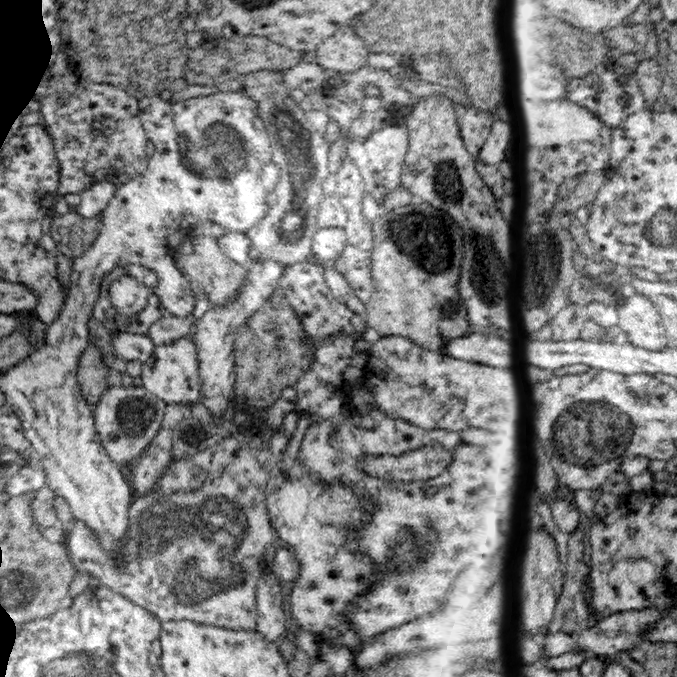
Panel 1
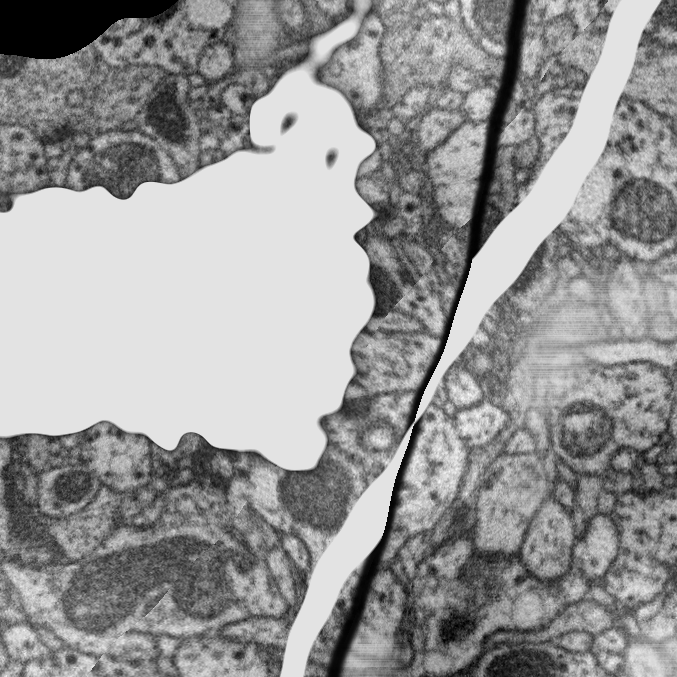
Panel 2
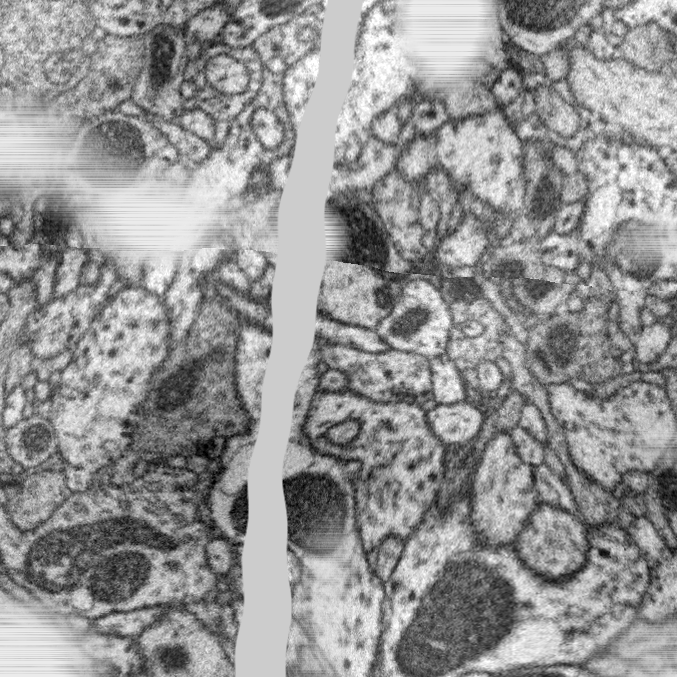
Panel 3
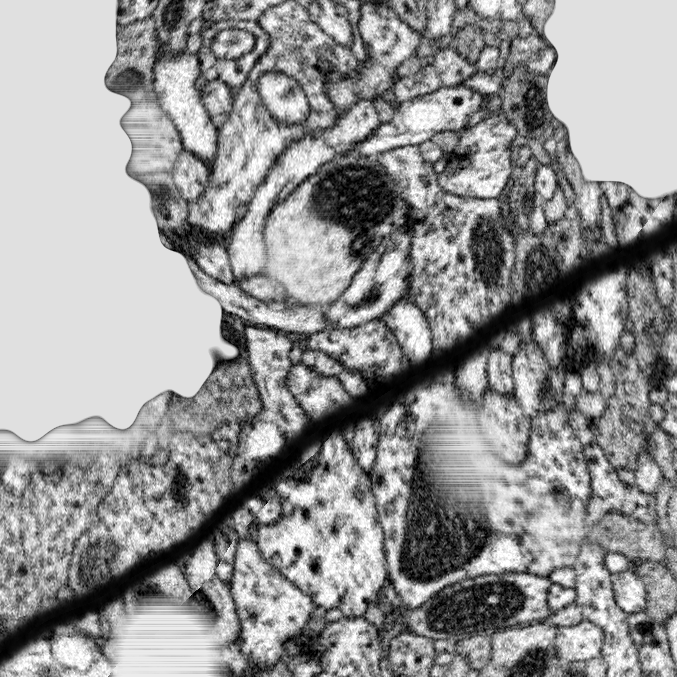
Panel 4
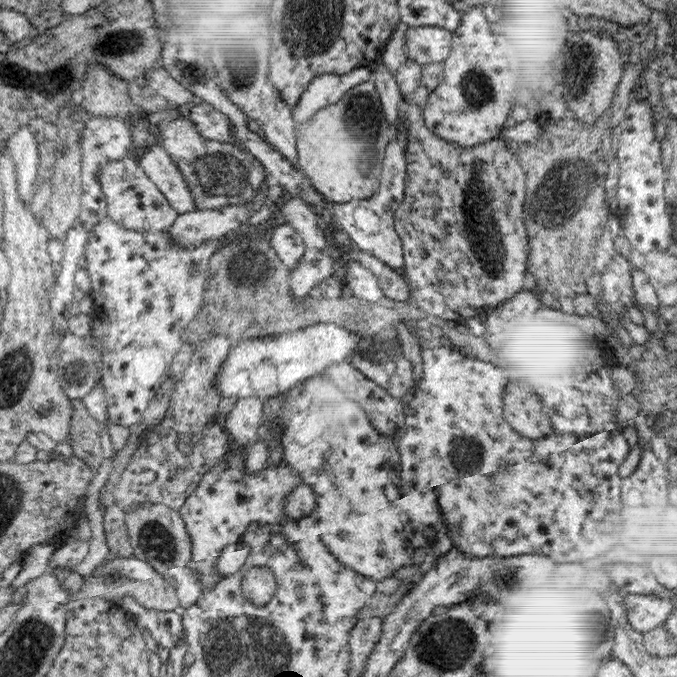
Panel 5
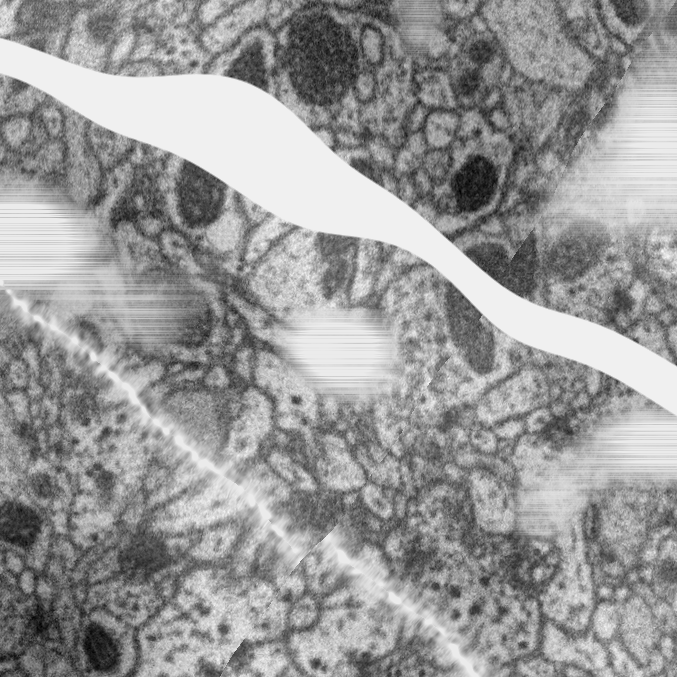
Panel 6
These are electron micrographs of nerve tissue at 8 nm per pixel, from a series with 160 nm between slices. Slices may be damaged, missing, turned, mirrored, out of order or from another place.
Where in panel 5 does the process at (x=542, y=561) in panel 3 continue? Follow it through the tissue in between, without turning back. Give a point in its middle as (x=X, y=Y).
(x=527, y=415)

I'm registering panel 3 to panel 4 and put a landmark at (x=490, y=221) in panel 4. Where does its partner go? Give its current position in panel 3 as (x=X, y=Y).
(x=513, y=288)

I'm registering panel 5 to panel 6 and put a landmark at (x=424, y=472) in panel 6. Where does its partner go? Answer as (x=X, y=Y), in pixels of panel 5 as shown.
(x=446, y=367)

